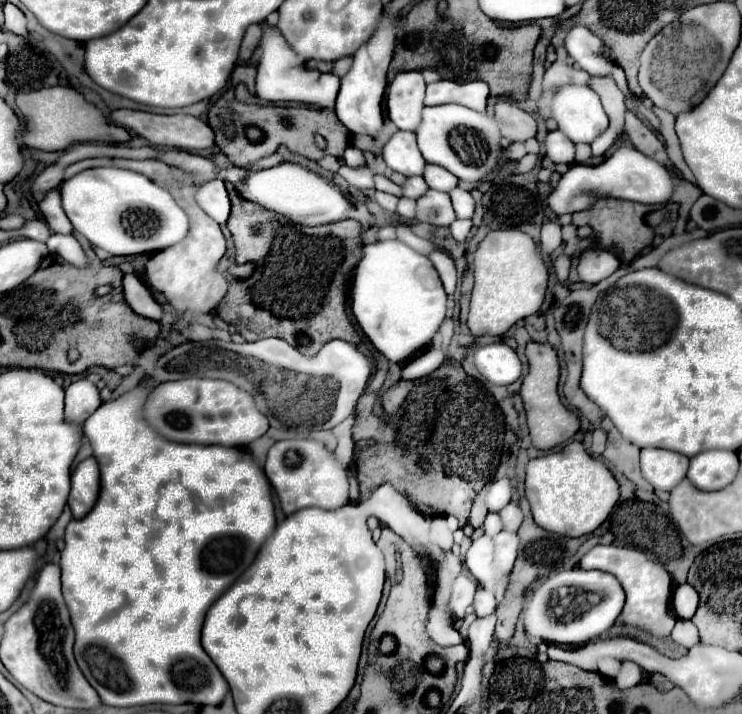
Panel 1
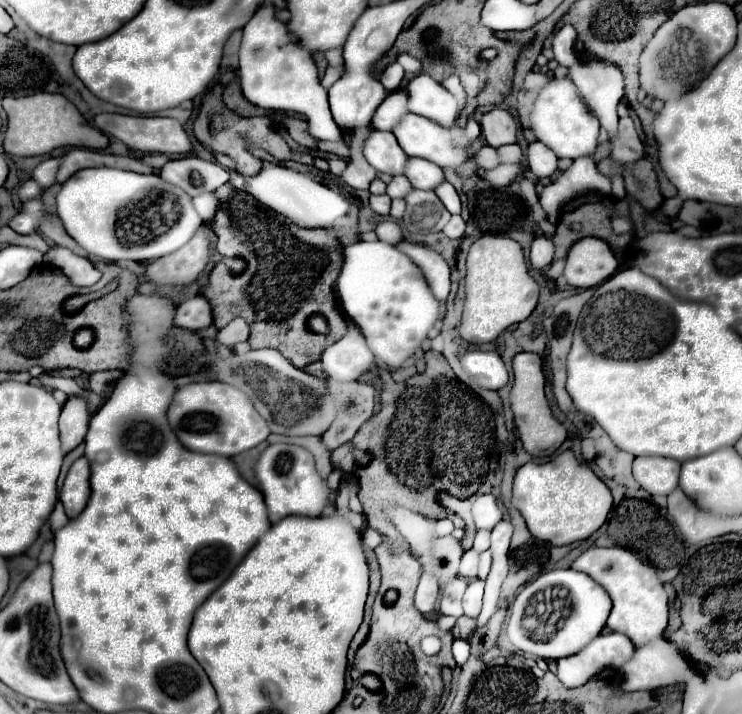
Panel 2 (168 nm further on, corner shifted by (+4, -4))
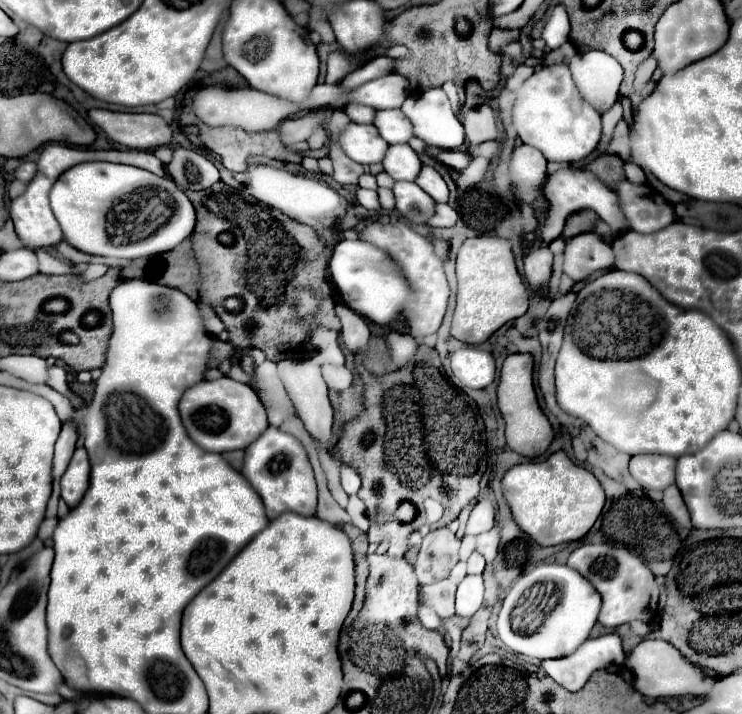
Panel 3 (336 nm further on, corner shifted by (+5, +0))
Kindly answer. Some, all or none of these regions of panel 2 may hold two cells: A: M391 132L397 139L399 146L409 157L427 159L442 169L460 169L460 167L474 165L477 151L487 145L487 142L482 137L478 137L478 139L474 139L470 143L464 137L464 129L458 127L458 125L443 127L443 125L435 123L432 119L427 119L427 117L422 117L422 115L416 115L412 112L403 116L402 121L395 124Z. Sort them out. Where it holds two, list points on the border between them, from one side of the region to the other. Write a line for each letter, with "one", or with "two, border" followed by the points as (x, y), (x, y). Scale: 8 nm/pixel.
A: one

